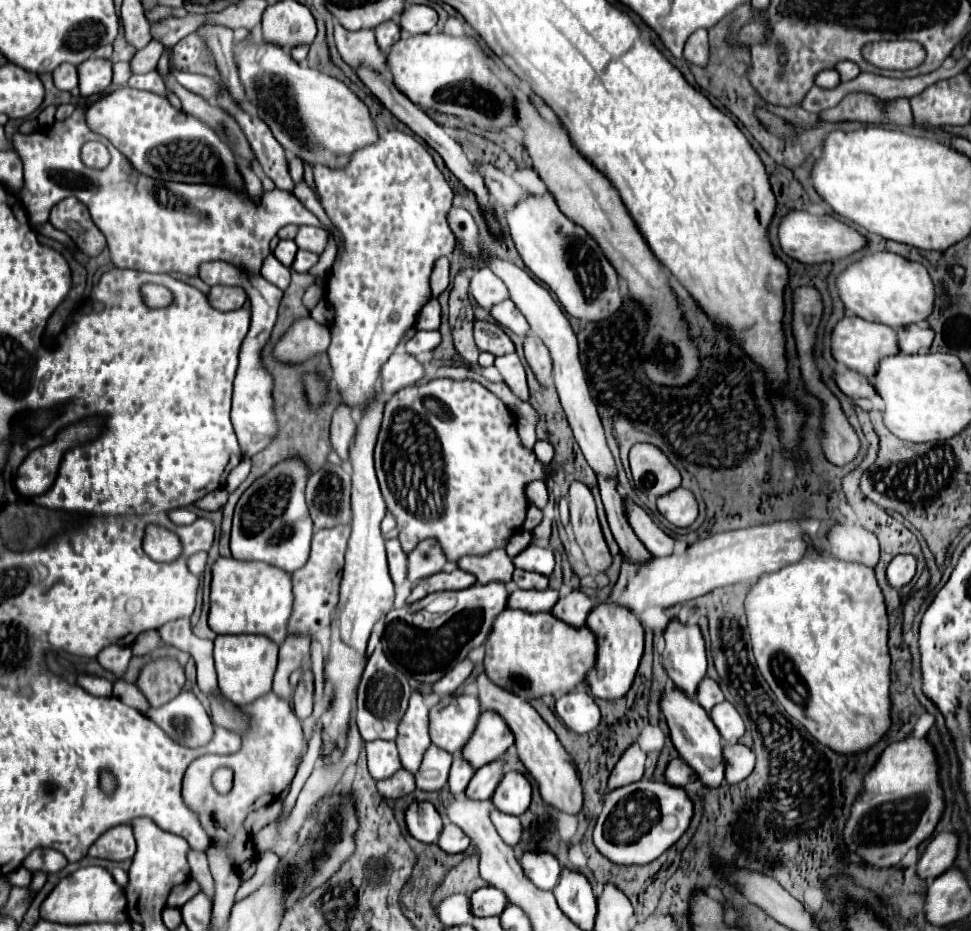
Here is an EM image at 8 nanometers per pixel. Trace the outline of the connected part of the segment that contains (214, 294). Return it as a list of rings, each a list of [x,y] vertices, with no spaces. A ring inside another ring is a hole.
[[[214,285],[208,293],[208,303],[218,311],[234,311],[240,309],[246,301],[246,291],[242,287],[224,287]]]

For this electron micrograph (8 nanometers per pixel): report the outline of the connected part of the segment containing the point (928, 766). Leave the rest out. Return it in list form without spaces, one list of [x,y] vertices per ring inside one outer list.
[[[906,737],[888,745],[872,773],[864,779],[864,793],[856,799],[852,817],[844,827],[844,843],[870,865],[894,867],[912,847],[918,847],[932,835],[944,807],[934,747],[924,737]]]

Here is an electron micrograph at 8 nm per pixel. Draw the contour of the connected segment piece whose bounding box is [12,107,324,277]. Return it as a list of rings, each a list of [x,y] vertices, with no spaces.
[[[76,107],[76,111],[68,119],[56,121],[48,131],[34,131],[28,135],[14,133],[12,147],[18,151],[18,155],[24,161],[24,185],[18,195],[32,225],[46,223],[50,209],[58,201],[70,195],[78,197],[86,207],[90,207],[92,221],[104,233],[107,245],[110,247],[112,263],[120,269],[140,269],[150,273],[180,271],[186,275],[196,275],[198,265],[204,261],[226,261],[252,277],[260,273],[260,267],[270,253],[268,243],[284,225],[300,221],[300,225],[324,227],[292,193],[272,189],[262,193],[260,203],[254,203],[246,191],[238,193],[228,187],[216,187],[216,185],[204,185],[204,183],[192,185],[192,183],[156,181],[138,173],[118,149],[112,149],[112,143],[108,143],[108,151],[112,155],[110,165],[102,171],[88,169],[80,161],[80,149],[86,141],[104,141],[104,137],[88,129],[86,111],[82,107]]]

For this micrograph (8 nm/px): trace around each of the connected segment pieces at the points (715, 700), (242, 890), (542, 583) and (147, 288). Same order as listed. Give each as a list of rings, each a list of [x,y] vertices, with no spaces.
[[[704,677],[700,681],[698,689],[696,689],[696,701],[710,713],[714,705],[724,701],[724,695],[722,695],[722,691],[720,691],[720,687],[718,687],[718,683],[714,679]]]
[[[270,850],[256,856],[256,872],[253,877],[242,883],[235,895],[235,902],[243,899],[270,879],[279,866],[280,858]]]
[[[522,569],[514,571],[514,583],[520,589],[548,589],[548,577],[540,573],[528,573]]]
[[[148,283],[148,285],[144,285],[144,287],[140,289],[140,293],[142,293],[144,303],[146,303],[148,307],[168,307],[170,301],[172,301],[172,295],[170,295],[172,291],[166,289],[166,287],[162,287],[162,285],[152,285],[152,283]]]

